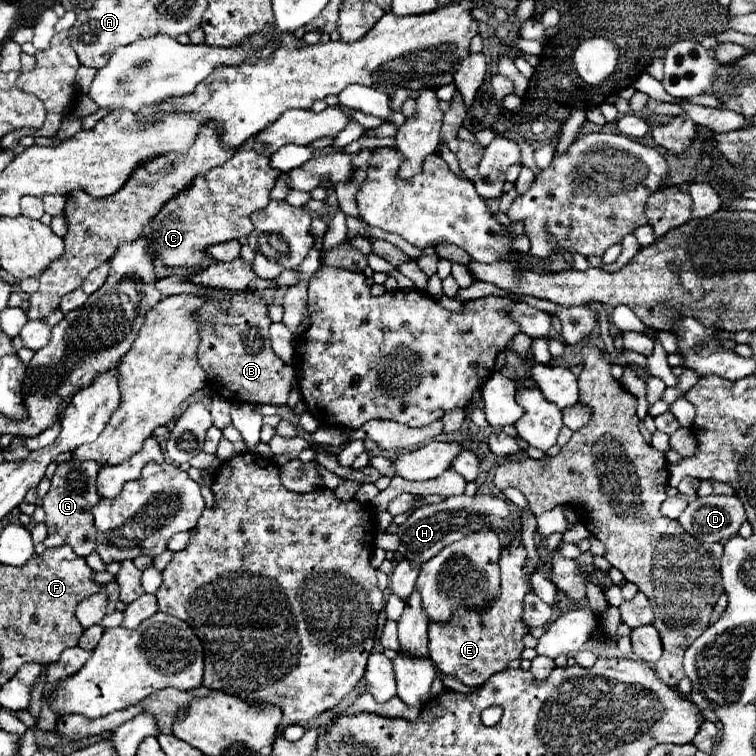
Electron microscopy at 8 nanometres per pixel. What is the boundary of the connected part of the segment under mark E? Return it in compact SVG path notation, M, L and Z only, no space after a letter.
M520 539L510 541L502 549L500 571L502 571L502 595L492 603L490 609L482 613L474 609L458 609L448 625L432 625L428 629L430 659L444 673L468 687L478 687L488 681L494 673L506 669L506 663L518 659L524 645L522 637L528 627L522 623L522 601L530 591L530 575L522 575L522 565L526 563L526 551Z

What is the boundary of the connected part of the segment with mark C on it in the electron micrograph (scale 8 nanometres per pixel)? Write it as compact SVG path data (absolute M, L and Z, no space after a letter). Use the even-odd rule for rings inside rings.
M254 149L238 151L224 165L196 177L190 189L182 189L172 201L164 203L160 213L142 233L148 239L148 253L152 253L152 259L160 261L164 267L200 269L208 247L248 237L252 231L250 215L270 203L270 191L278 175L280 171L270 167L268 155L260 155Z

